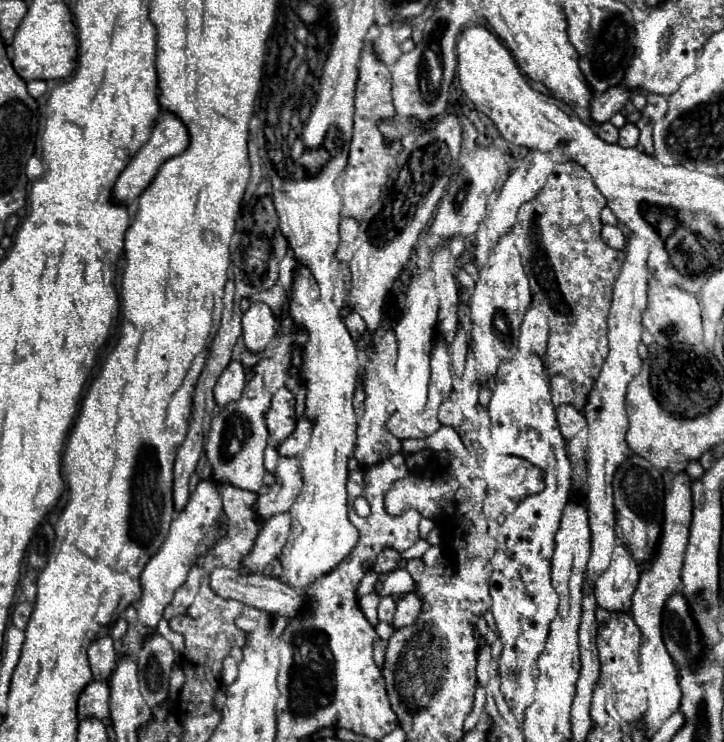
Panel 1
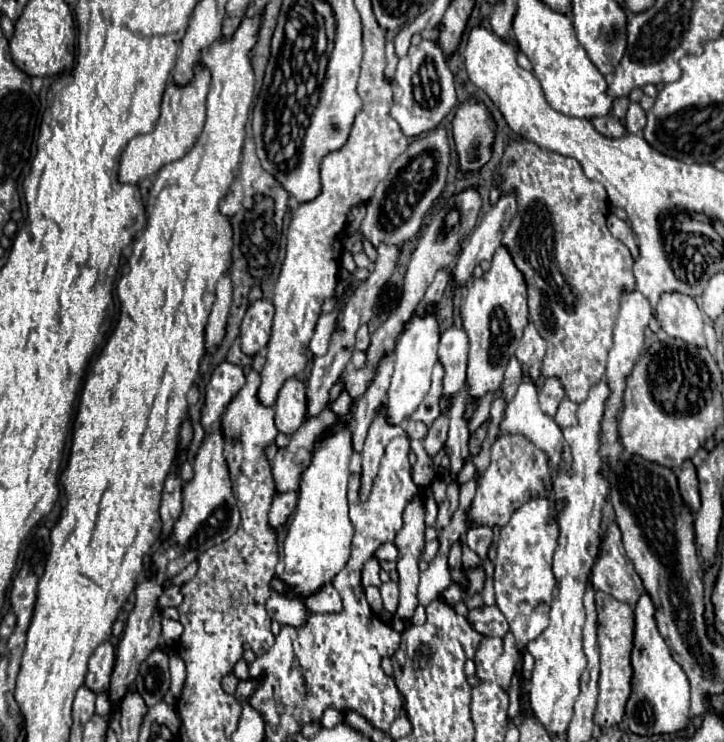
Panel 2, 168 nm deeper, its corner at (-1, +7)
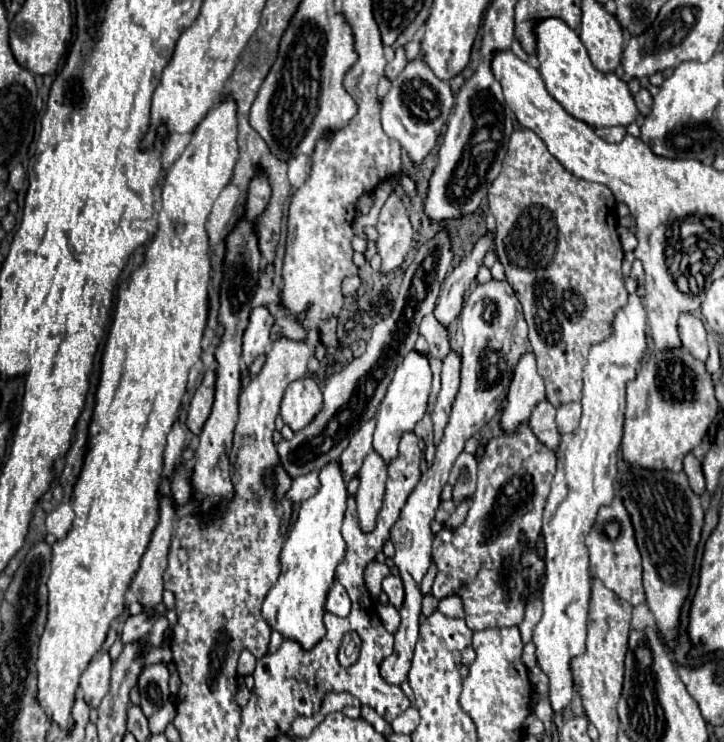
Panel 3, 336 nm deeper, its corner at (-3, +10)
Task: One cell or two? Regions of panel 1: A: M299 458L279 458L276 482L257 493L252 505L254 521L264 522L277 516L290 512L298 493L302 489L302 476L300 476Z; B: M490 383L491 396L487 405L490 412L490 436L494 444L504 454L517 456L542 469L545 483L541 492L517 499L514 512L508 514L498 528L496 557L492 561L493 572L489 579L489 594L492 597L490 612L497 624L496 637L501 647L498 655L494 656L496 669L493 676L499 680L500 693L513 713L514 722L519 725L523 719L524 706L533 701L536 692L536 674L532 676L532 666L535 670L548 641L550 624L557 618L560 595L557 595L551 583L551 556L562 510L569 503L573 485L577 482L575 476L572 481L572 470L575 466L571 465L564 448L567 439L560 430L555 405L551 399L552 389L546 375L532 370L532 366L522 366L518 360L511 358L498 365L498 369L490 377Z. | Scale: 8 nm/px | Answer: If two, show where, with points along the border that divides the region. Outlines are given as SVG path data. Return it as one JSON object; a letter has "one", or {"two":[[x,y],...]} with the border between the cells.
{"A":"one","B":"one"}

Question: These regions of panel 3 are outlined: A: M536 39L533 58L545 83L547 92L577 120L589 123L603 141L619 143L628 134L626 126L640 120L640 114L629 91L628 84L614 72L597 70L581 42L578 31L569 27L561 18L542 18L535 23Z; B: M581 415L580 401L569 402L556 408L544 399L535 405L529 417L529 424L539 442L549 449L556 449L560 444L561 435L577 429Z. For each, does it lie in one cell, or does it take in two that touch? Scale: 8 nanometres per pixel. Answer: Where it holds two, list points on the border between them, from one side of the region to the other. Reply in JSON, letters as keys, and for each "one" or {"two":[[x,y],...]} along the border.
{"A":{"two":[[625,126],[612,125],[595,129]]},"B":{"two":[[556,408],[555,424],[558,431],[562,434]]}}

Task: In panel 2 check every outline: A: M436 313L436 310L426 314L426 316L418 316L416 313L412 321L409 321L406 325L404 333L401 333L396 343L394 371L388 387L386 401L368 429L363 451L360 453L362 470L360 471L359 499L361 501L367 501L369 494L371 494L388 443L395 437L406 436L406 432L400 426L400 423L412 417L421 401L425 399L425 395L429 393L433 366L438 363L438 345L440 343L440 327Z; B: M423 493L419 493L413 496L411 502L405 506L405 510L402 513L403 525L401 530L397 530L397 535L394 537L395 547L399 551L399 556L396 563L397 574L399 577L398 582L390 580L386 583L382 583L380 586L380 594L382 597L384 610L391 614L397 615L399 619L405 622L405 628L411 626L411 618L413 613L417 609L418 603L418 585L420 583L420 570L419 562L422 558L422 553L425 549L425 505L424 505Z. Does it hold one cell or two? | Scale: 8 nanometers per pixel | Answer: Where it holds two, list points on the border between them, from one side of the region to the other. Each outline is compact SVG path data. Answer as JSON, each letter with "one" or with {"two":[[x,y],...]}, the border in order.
{"A":{"two":[[383,407],[385,421],[388,424],[399,426]]},"B":{"two":[[398,582],[399,594],[395,612]]}}

